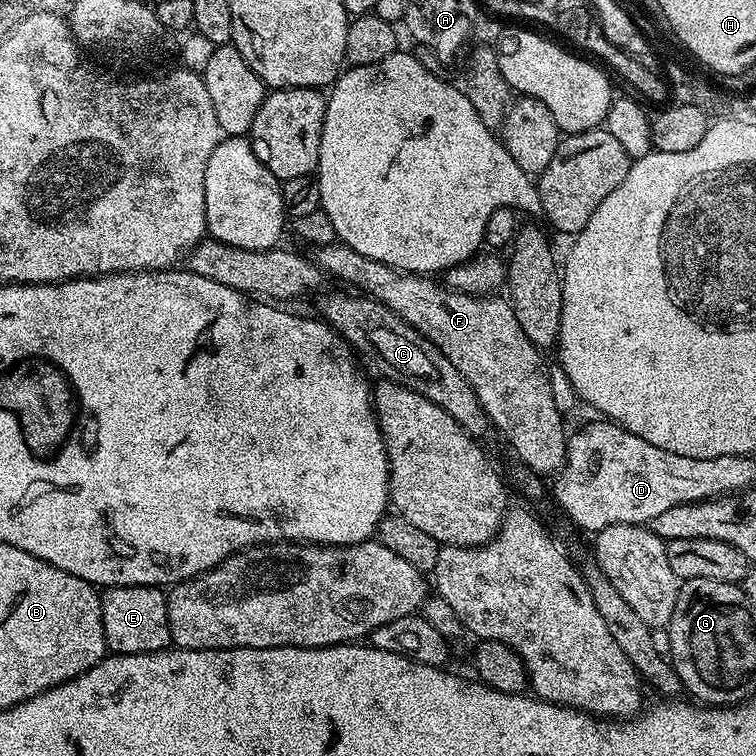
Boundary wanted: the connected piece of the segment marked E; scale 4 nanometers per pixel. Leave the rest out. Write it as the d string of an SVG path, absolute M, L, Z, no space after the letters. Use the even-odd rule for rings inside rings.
M116 586L100 597L102 630L106 634L108 652L117 656L163 652L172 644L168 621L168 597L160 586Z

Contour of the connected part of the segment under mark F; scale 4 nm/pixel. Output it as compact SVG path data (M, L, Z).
M334 243L315 249L314 259L329 277L353 284L353 289L363 295L382 302L398 318L402 318L414 330L418 330L427 340L434 342L450 362L458 369L458 374L470 382L470 386L478 394L478 402L486 410L491 427L496 428L508 439L510 447L516 451L516 456L525 465L527 471L537 474L544 472L559 473L564 467L564 456L568 453L568 441L564 424L560 421L560 408L556 405L556 392L552 389L552 380L548 377L548 368L544 365L541 349L526 338L522 326L518 326L518 318L514 314L511 303L499 295L467 296L465 292L453 292L443 283L435 284L435 279L424 274L402 272L398 268L391 268L388 264L378 262L374 258L366 258L366 254L358 254L358 250L347 248L345 244Z

